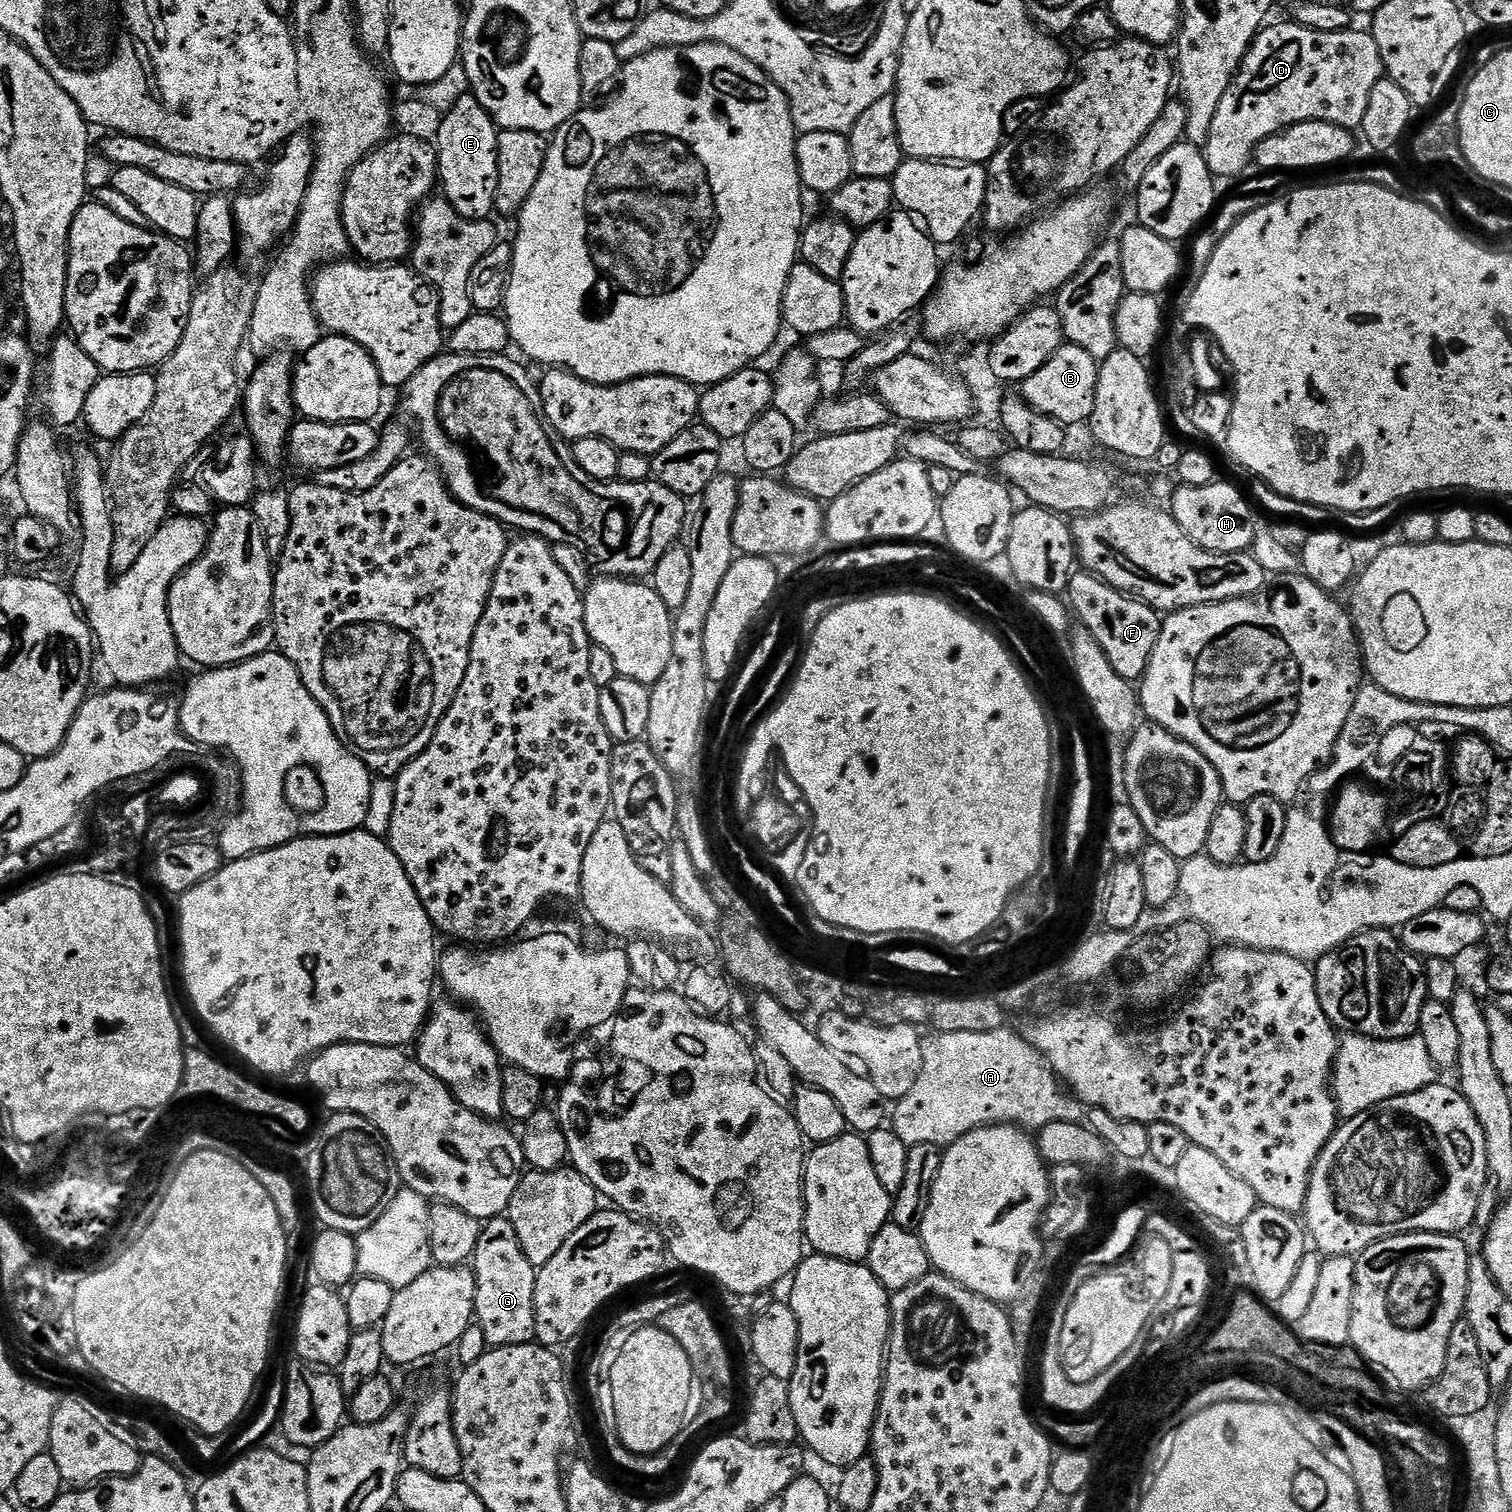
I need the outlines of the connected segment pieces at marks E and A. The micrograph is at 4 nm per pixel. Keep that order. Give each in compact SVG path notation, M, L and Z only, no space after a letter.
M471 94L464 95L460 101L453 106L448 112L443 113L443 120L441 122L441 128L438 130L438 134L434 141L434 147L436 150L436 166L438 169L438 184L444 192L442 192L443 199L450 202L450 206L454 206L454 210L458 210L458 214L462 214L462 218L467 220L486 220L489 219L496 212L496 191L498 190L498 142L500 141L498 135L498 129L496 123L492 121L492 116L486 111L484 107L476 101L475 96Z
M1003 1027L982 1034L941 1032L924 1040L922 1074L918 1074L918 1082L914 1082L910 1094L895 1101L894 1111L890 1116L891 1127L898 1134L898 1138L902 1138L902 1142L909 1146L947 1146L970 1134L970 1130L989 1128L991 1124L1014 1124L1025 1130L1039 1130L1055 1120L1081 1123L1085 1119L1085 1105L1062 1091L1061 1081L1048 1065L1046 1057L1025 1040L1019 1031L1008 1031L1007 1027Z

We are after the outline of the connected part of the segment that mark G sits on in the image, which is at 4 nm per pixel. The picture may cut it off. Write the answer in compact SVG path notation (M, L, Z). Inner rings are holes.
M507 1215L496 1216L481 1227L476 1254L470 1261L470 1267L476 1274L476 1314L475 1323L480 1324L485 1345L505 1348L515 1344L531 1344L536 1339L534 1330L534 1286L538 1269L522 1254L522 1242L518 1242L518 1233L508 1220Z

